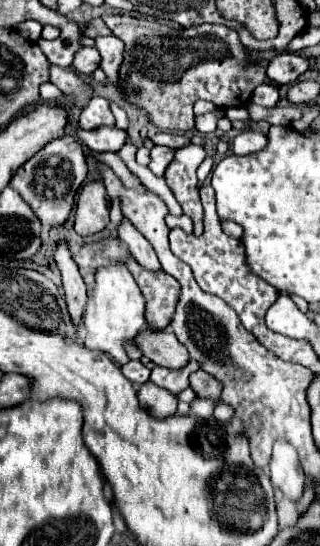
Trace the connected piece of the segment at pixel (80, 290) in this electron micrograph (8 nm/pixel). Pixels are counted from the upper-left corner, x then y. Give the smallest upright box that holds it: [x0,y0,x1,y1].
[54,242,88,326]

